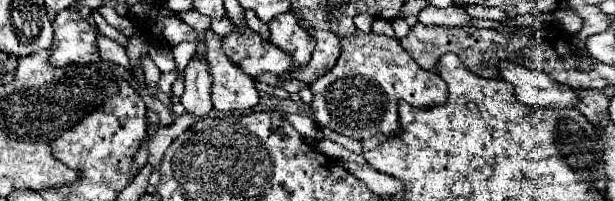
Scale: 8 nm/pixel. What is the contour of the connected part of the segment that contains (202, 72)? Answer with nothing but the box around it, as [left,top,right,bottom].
[181,53,213,119]

